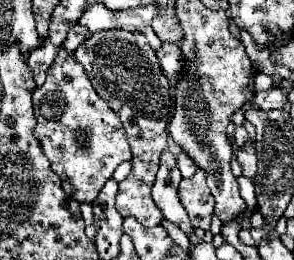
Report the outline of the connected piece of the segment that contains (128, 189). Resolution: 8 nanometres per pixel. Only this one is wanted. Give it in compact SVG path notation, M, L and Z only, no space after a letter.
M97 31L93 33L77 51L77 61L83 65L87 77L91 79L97 95L109 103L109 107L119 115L127 141L133 153L131 173L119 183L115 207L123 217L135 217L141 225L159 225L163 215L151 199L151 185L157 175L159 155L167 147L167 125L171 119L169 103L169 81L161 75L155 51L149 47L141 33L129 31Z

